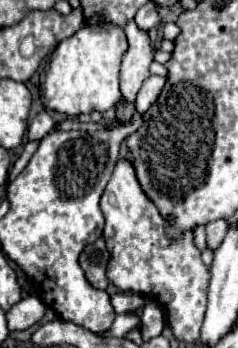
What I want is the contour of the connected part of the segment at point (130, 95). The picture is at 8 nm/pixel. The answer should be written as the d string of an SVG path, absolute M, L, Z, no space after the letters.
M135 22L125 26L125 34L127 34L127 42L129 48L123 56L123 64L121 64L121 94L127 102L135 102L135 96L141 88L141 84L149 78L149 66L153 62L153 46L151 46L151 38L149 32L141 30Z

